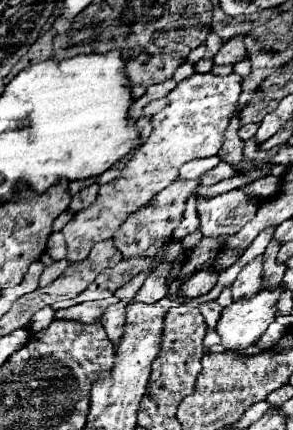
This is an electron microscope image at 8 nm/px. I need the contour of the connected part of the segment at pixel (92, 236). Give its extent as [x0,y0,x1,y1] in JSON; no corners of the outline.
[63,73,243,263]

